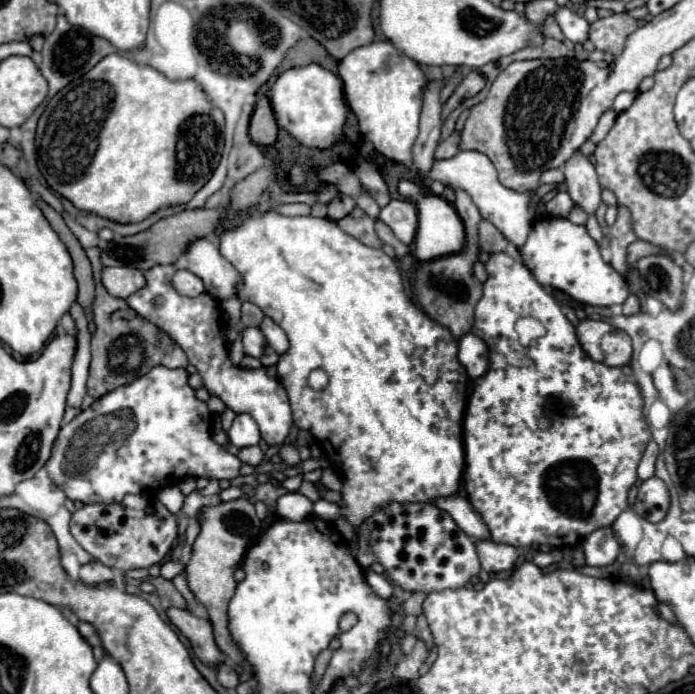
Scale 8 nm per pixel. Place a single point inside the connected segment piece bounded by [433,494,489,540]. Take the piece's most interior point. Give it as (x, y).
(461, 511)

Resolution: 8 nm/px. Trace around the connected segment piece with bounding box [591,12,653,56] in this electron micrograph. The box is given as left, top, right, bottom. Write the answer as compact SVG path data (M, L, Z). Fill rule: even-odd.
M627 12L611 14L607 18L597 18L591 24L591 42L595 44L597 50L619 56L621 48L625 46L625 40L639 28L639 22L649 22L651 18L653 16L647 14L645 18L637 20Z

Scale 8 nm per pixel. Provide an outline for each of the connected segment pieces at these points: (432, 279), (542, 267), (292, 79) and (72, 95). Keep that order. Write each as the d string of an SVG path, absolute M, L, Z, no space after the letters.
M469 238L465 252L423 262L415 268L415 274L411 278L415 296L421 304L421 308L427 312L429 318L433 318L441 326L449 328L457 340L471 330L471 326L473 326L471 318L475 316L475 306L481 300L481 292L483 292L483 284L477 282L477 278L473 274L475 258L477 258L477 240Z
M541 218L533 224L529 240L519 250L523 264L543 286L563 290L573 300L589 306L615 306L627 300L629 284L609 264L601 260L597 242L587 234L585 226L573 224L567 218Z
M309 64L305 68L291 68L283 72L273 86L271 104L277 124L283 126L303 146L331 148L337 140L343 138L347 106L343 100L341 80L319 64Z
M109 54L95 68L91 68L85 76L67 84L63 90L59 90L49 100L45 112L39 118L39 126L37 126L37 138L35 138L37 164L39 164L41 174L47 180L47 184L55 192L59 192L67 200L71 200L75 208L85 210L85 212L93 212L97 216L103 216L103 218L109 218L109 220L121 222L121 224L141 222L163 206L187 204L195 196L195 192L201 190L207 184L207 180L213 176L213 172L215 172L215 168L219 166L219 160L221 160L223 128L225 128L223 114L219 110L215 110L215 106L211 104L211 100L207 98L207 94L203 92L203 88L195 80L169 80L165 74L161 74L159 70L155 70L151 66L135 64L133 60L129 60L121 54Z

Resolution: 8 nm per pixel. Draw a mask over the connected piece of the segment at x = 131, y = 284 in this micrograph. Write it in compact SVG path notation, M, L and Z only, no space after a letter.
M129 266L103 268L101 282L105 284L107 292L111 296L117 296L117 298L127 298L145 286L143 272L137 268L129 268Z

